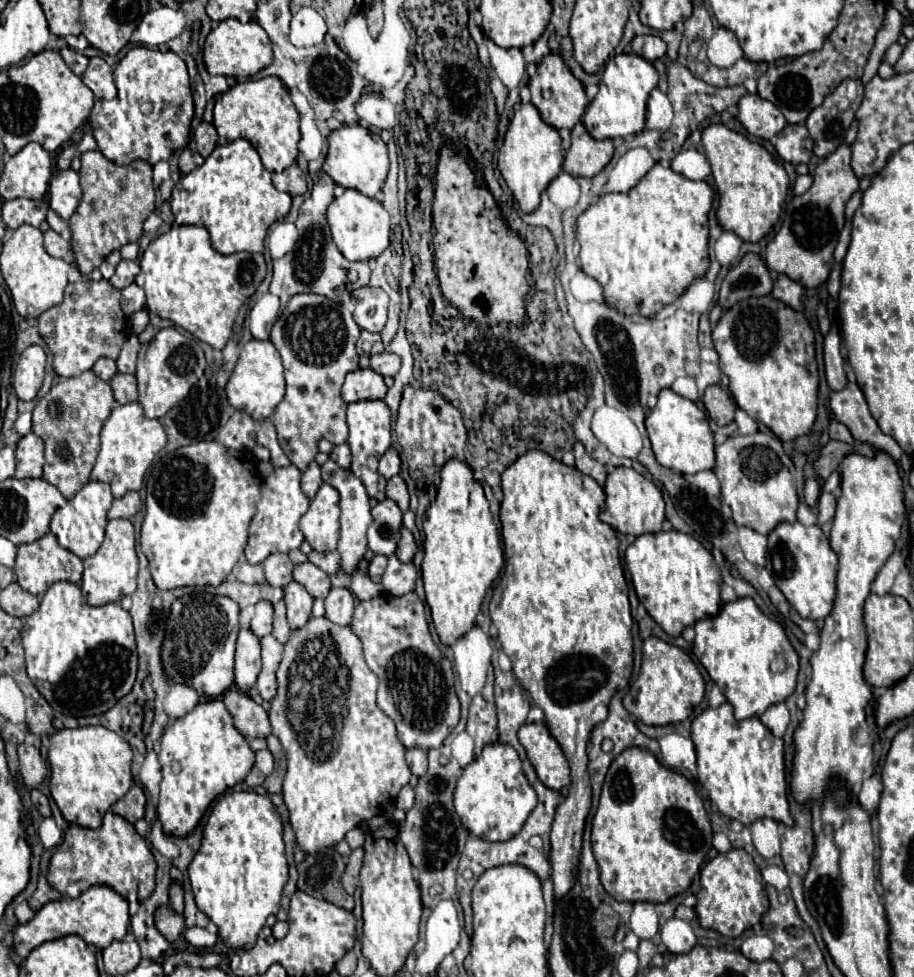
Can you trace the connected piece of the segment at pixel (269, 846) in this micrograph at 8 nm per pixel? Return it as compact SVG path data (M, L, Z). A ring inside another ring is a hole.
M231 791L217 799L203 831L201 849L189 865L189 879L197 907L219 927L219 939L231 949L251 949L267 917L277 913L285 881L289 879L283 843L283 823L267 795L257 795L253 791Z

